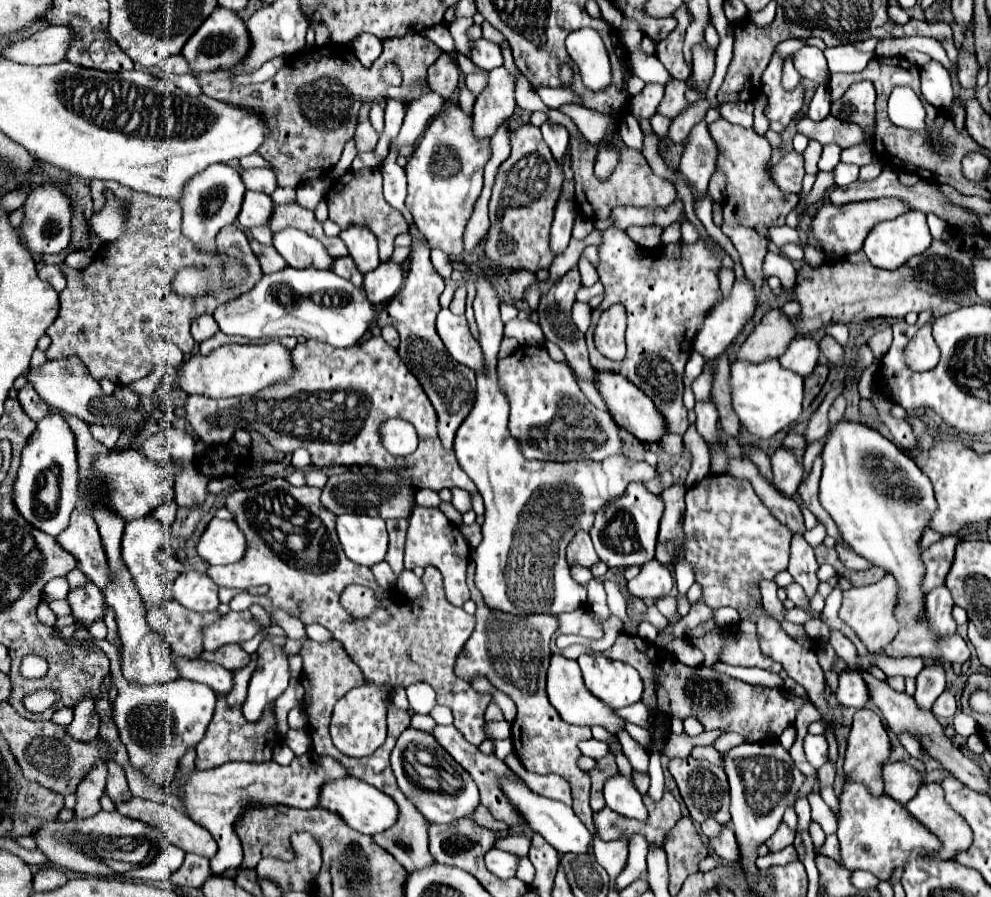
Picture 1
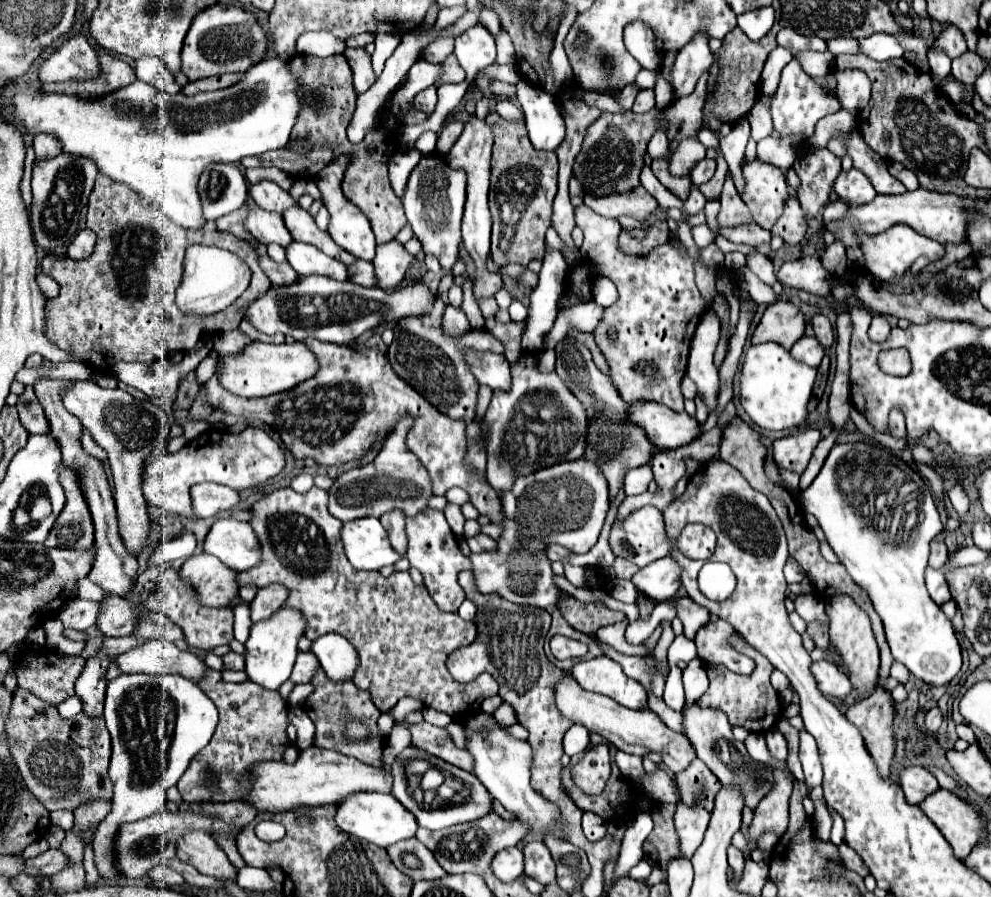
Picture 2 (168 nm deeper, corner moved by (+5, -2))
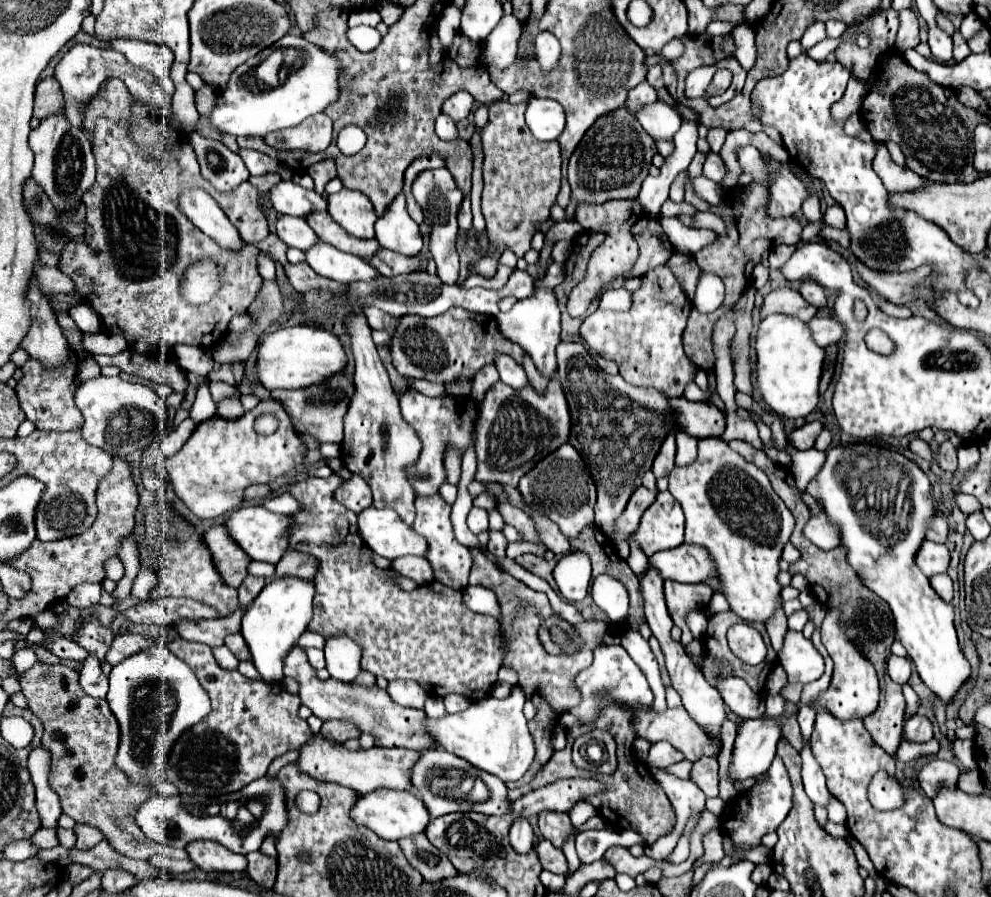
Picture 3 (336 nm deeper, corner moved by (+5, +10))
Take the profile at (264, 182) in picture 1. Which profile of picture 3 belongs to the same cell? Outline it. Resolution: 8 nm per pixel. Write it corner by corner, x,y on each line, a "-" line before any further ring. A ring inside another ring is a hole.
281,181
271,189
271,203
277,213
307,217
315,211
327,211
327,201
315,193
307,191
293,181

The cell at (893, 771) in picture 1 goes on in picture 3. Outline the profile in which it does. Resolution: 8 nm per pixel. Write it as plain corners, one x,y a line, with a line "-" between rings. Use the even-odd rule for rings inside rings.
933,759
929,761
917,775
921,789
925,791
925,795
929,799
933,799
943,787
947,789
957,789
957,779
959,779
961,771
955,763
951,761
941,761
941,759

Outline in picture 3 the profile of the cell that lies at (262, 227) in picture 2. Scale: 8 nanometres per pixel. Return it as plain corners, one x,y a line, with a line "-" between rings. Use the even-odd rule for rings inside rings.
281,215
277,219
277,235
289,247
297,247
301,251
307,251
307,247
313,247
319,241
319,237
315,235
315,231
301,217

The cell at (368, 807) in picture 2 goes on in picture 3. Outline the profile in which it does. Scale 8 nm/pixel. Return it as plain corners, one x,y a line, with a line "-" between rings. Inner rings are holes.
377,789
373,793
361,795
359,801
355,803
351,817
369,827
371,831
375,831
379,837
389,839
389,841
399,841
403,837
409,835
417,835
423,833
427,829
427,823
431,821
431,815
427,811
427,807
421,803
419,797
415,797
409,791
393,791
393,789

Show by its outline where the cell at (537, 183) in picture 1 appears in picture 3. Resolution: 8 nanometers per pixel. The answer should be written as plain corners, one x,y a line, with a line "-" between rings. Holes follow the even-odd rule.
529,97
519,103
511,105
507,99
495,101
489,105
489,125
481,131
483,137
483,151
485,151
485,165
483,165
483,195
481,195
481,209
487,223
487,235
489,241
497,247
497,253
491,257
483,257
475,263
471,263
473,273
483,275
491,279
497,269
497,259
503,253
505,247
511,247
517,257
523,257
531,249
531,237
537,231
535,223
549,219
549,209
555,203
555,197
559,193
559,181
561,181
561,155
559,155
559,143
557,141
539,141
531,135
527,123
525,123
525,109
527,109

